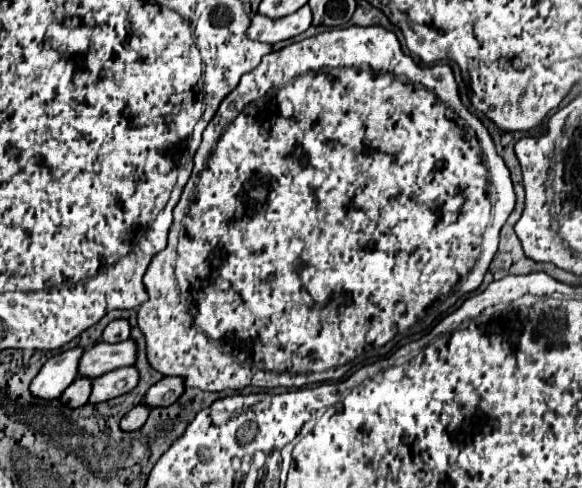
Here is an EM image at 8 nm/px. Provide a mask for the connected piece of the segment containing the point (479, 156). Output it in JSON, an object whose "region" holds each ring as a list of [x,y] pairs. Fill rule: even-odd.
{"region":[[[381,26],[332,28],[331,30],[327,30],[327,32],[315,34],[315,36],[311,36],[311,38],[293,42],[293,44],[289,44],[289,46],[277,50],[277,52],[267,54],[253,72],[249,72],[249,74],[245,74],[245,76],[241,78],[239,86],[221,102],[217,114],[215,114],[213,120],[207,124],[207,128],[205,128],[205,132],[203,132],[203,142],[201,142],[201,146],[199,146],[199,150],[197,150],[193,158],[194,167],[191,178],[189,178],[189,182],[187,182],[183,189],[179,204],[177,204],[175,210],[173,210],[173,224],[171,224],[171,230],[169,230],[167,248],[151,260],[151,264],[149,264],[149,268],[147,268],[147,272],[145,272],[143,284],[145,284],[145,290],[147,290],[147,294],[149,294],[149,300],[147,300],[145,304],[141,304],[141,308],[137,310],[137,324],[139,324],[139,330],[141,330],[143,336],[145,336],[145,344],[147,344],[145,352],[147,352],[147,360],[149,360],[149,364],[151,364],[151,368],[155,368],[157,372],[161,372],[163,376],[181,376],[183,382],[185,382],[185,388],[199,388],[199,390],[207,390],[207,392],[243,390],[243,388],[247,388],[247,386],[255,386],[255,388],[277,388],[277,386],[283,386],[283,388],[301,388],[301,386],[319,384],[319,382],[327,382],[327,380],[339,380],[339,378],[343,378],[349,370],[353,370],[355,366],[361,366],[361,364],[371,362],[373,358],[377,358],[377,356],[379,356],[379,350],[381,350],[387,342],[391,342],[397,334],[407,332],[411,326],[415,326],[417,322],[421,322],[421,320],[427,316],[427,310],[429,310],[435,302],[441,302],[441,304],[439,304],[439,310],[445,312],[445,310],[447,310],[449,306],[453,306],[461,296],[477,290],[477,288],[481,286],[481,282],[483,282],[483,276],[485,276],[485,272],[487,272],[487,268],[489,268],[495,252],[497,252],[499,230],[503,228],[503,224],[507,222],[509,214],[511,214],[513,208],[515,208],[515,192],[513,192],[513,182],[511,182],[511,178],[509,178],[509,168],[505,166],[503,158],[497,154],[489,130],[487,130],[487,128],[481,124],[481,120],[475,118],[475,116],[469,116],[471,120],[475,120],[475,122],[469,126],[469,122],[463,120],[457,112],[469,112],[469,110],[467,110],[467,108],[461,104],[461,100],[459,100],[459,88],[457,88],[457,82],[455,82],[455,76],[453,76],[451,66],[449,66],[449,64],[435,64],[435,66],[421,66],[421,68],[419,68],[419,66],[413,62],[411,56],[403,54],[397,36],[395,36],[391,30],[385,30],[385,28],[381,28]],[[361,64],[371,66],[375,72],[373,72],[371,68],[325,68],[325,66],[361,66]],[[377,72],[395,74],[397,80],[381,80],[381,76],[377,76]],[[263,96],[265,96],[265,100],[261,100],[261,104],[253,104],[253,108],[245,108],[247,104],[263,98]]]}

